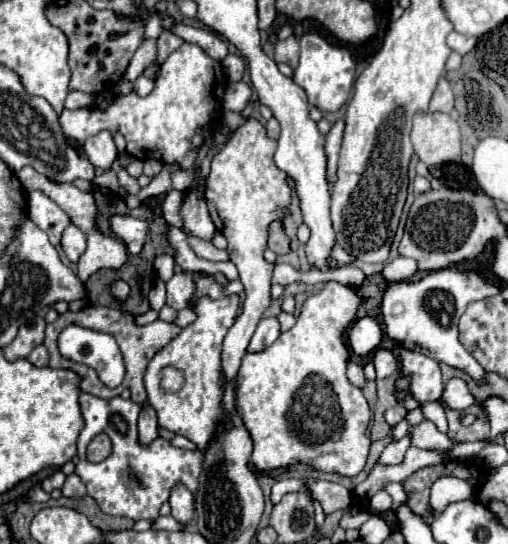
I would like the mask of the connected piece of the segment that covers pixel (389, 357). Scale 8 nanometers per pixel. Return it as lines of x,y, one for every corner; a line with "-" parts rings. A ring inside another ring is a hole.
377,351
373,365
377,369
377,377
387,377
395,373
395,355
391,351

